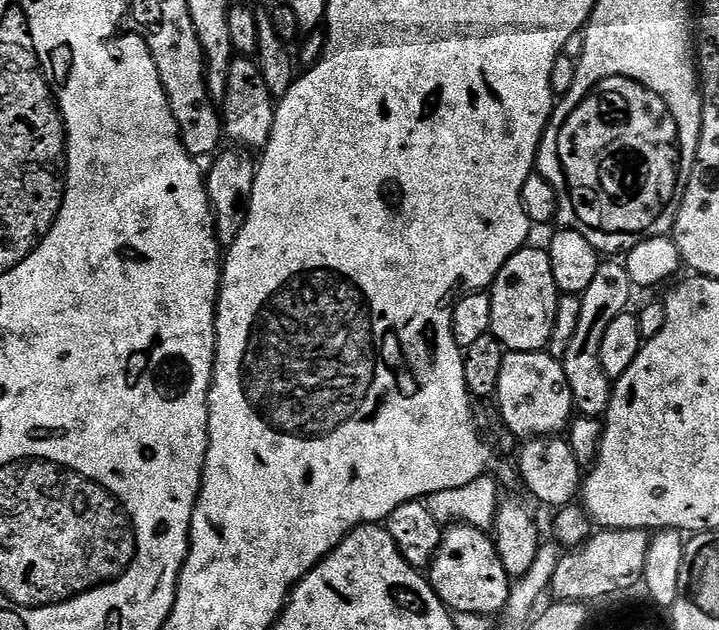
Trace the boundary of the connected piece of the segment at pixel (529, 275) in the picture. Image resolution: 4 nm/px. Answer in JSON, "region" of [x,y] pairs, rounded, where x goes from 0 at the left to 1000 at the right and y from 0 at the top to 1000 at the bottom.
{"region":[[[730,390],[719,397],[701,417],[684,448],[684,525],[709,559],[754,559],[761,554],[776,479],[782,468],[773,459],[771,429],[765,429],[765,410],[755,392]]]}

